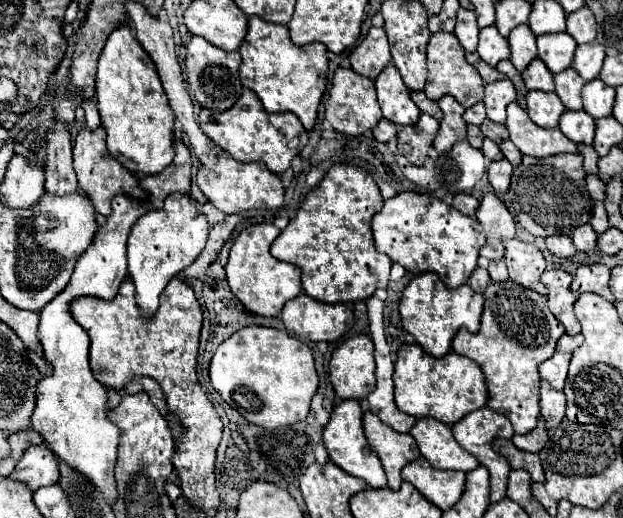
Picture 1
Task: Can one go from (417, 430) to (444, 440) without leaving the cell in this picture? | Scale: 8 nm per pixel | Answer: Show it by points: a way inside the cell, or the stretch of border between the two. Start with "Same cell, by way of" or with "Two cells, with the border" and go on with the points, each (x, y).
Same cell, by way of (424, 440)

